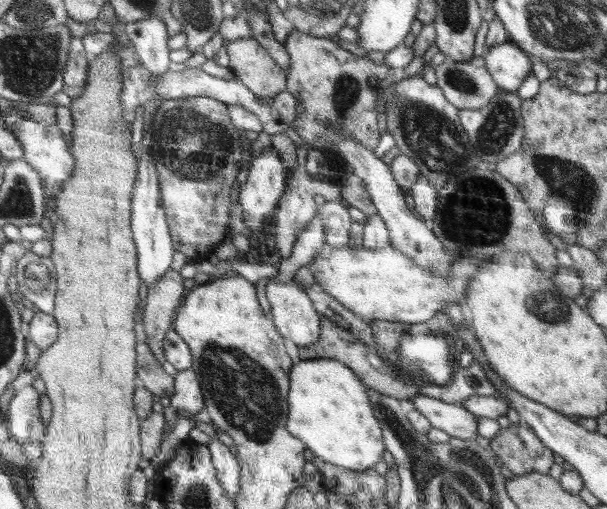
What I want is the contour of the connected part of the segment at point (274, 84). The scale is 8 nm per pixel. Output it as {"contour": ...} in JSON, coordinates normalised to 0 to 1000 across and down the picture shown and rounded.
{"contour":[[[425,79],[379,81],[374,100],[379,134],[422,193],[450,196],[474,173],[474,147]]]}

